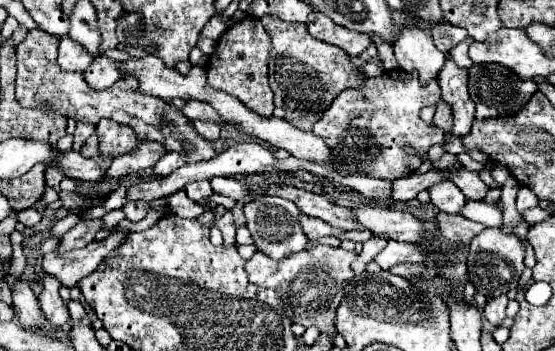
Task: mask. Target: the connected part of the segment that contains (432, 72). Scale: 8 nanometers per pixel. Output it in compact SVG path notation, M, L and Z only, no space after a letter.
M402 29L398 39L394 41L394 55L398 59L400 69L408 73L418 73L420 83L430 83L438 79L446 63L446 53L438 51L432 43L432 37L420 29Z

